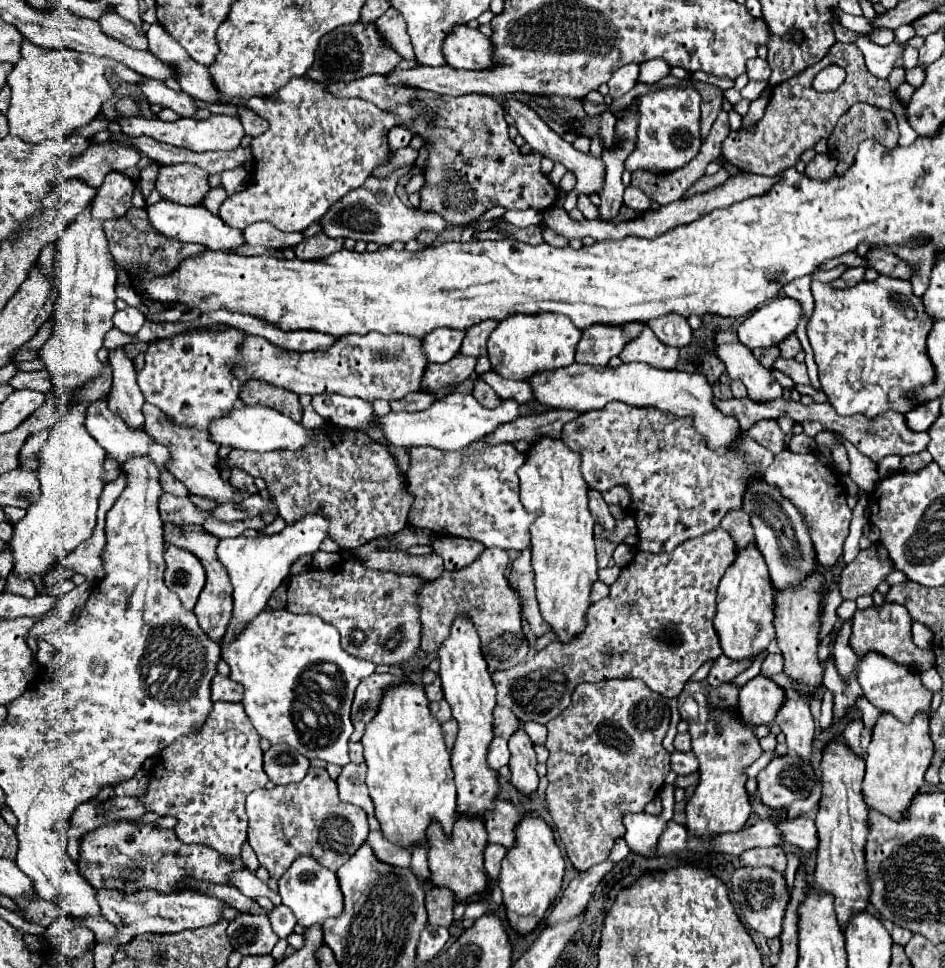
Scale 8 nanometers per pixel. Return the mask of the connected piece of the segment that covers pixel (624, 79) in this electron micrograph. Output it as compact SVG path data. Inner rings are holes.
M627 64L619 68L609 80L609 96L613 100L625 96L637 84L637 76L639 76L639 64Z

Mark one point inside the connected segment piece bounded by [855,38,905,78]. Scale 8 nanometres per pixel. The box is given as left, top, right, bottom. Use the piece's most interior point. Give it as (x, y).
(880, 60)

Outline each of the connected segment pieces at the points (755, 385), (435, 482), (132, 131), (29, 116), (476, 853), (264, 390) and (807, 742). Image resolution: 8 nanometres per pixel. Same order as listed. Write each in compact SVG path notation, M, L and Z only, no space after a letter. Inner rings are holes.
M721 344L717 346L717 356L725 362L729 376L747 386L753 402L771 402L781 398L781 384L755 360L749 348L741 344Z
M473 442L465 450L433 450L423 446L409 448L409 470L407 482L409 492L415 494L415 502L409 512L409 524L415 528L429 528L437 536L461 536L483 542L487 548L503 548L503 550L523 550L529 546L529 524L533 516L525 512L519 502L519 478L517 468L525 462L525 454L517 452L515 446L497 444L489 446L485 442Z
M211 116L209 120L193 120L193 118L179 118L175 122L163 122L163 120L145 120L141 118L141 124L131 124L137 122L137 118L127 118L125 122L119 122L121 130L129 136L151 136L159 142L173 144L179 148L189 148L193 152L207 152L207 150L235 150L241 144L241 138L245 136L243 124L239 118L231 116Z
M23 40L21 60L15 64L13 72L7 78L7 84L11 86L11 106L7 110L9 134L19 136L25 142L37 144L47 138L65 138L73 134L73 130L87 126L99 114L103 102L109 100L109 82L105 78L107 70L125 74L127 66L107 56L91 56L75 50L63 50L63 48L41 48Z
M457 814L453 834L445 834L443 828L433 820L427 828L429 844L429 870L435 886L447 886L455 892L457 902L475 902L487 888L487 874L483 868L483 850L487 846L487 832L481 818Z
M263 380L245 382L245 386L241 388L241 400L247 406L259 404L259 406L275 408L275 410L283 412L285 416L293 418L295 422L301 422L301 416L303 416L303 408L299 404L297 394L293 394L291 390L285 390L285 388L277 388Z
M787 700L785 706L781 706L781 712L777 714L775 722L787 736L789 750L801 756L803 760L809 760L813 754L815 734L815 724L809 706L799 700Z

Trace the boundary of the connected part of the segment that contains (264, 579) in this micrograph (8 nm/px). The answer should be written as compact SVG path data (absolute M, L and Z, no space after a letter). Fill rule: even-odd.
M305 514L305 518L297 520L291 526L285 526L279 534L259 534L255 538L237 536L237 538L221 538L217 544L217 558L225 566L229 580L233 584L233 616L227 624L227 632L221 638L221 644L231 644L239 638L241 630L267 606L271 594L283 584L289 576L291 566L297 558L315 554L325 538L329 538L327 530L331 520L323 514Z

